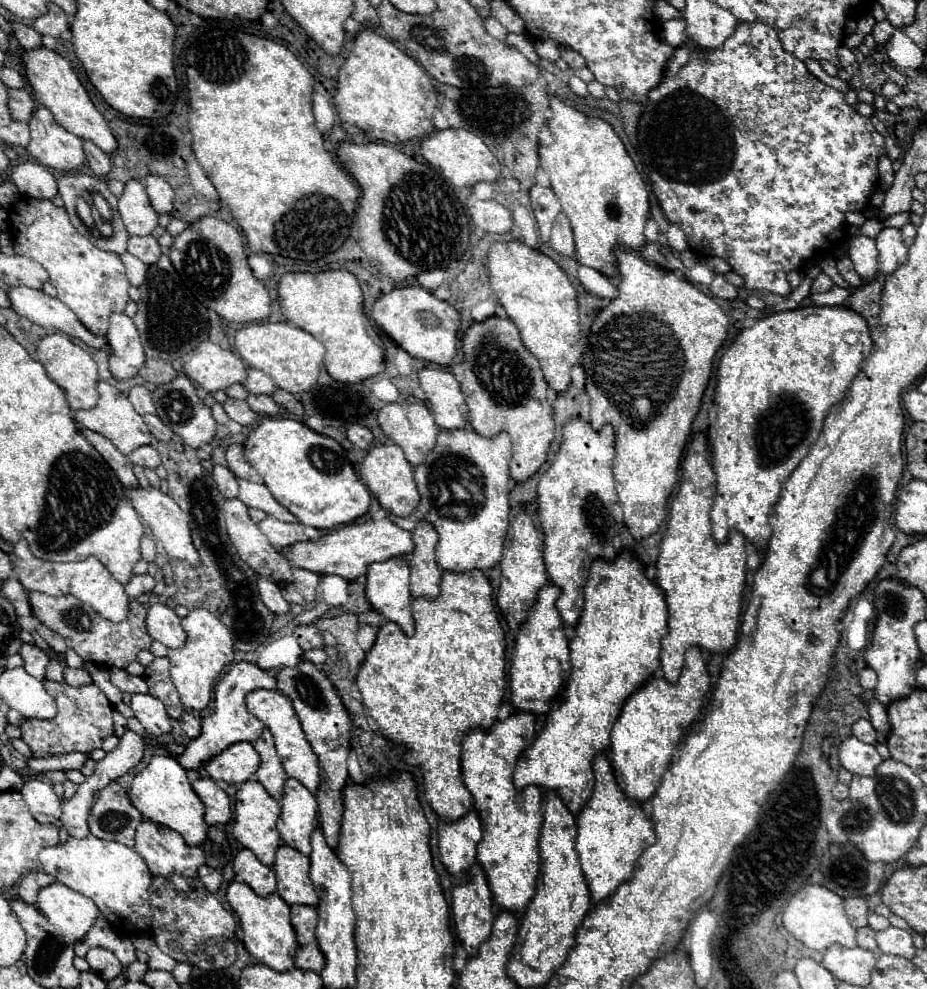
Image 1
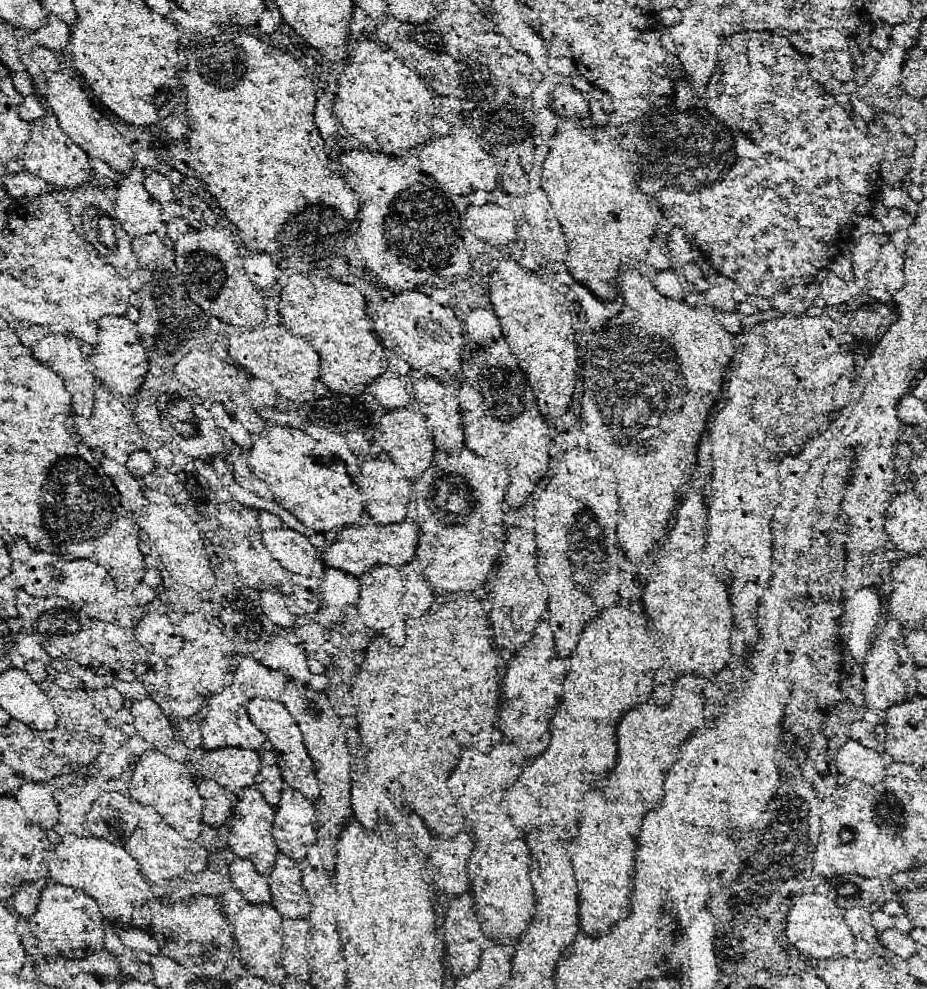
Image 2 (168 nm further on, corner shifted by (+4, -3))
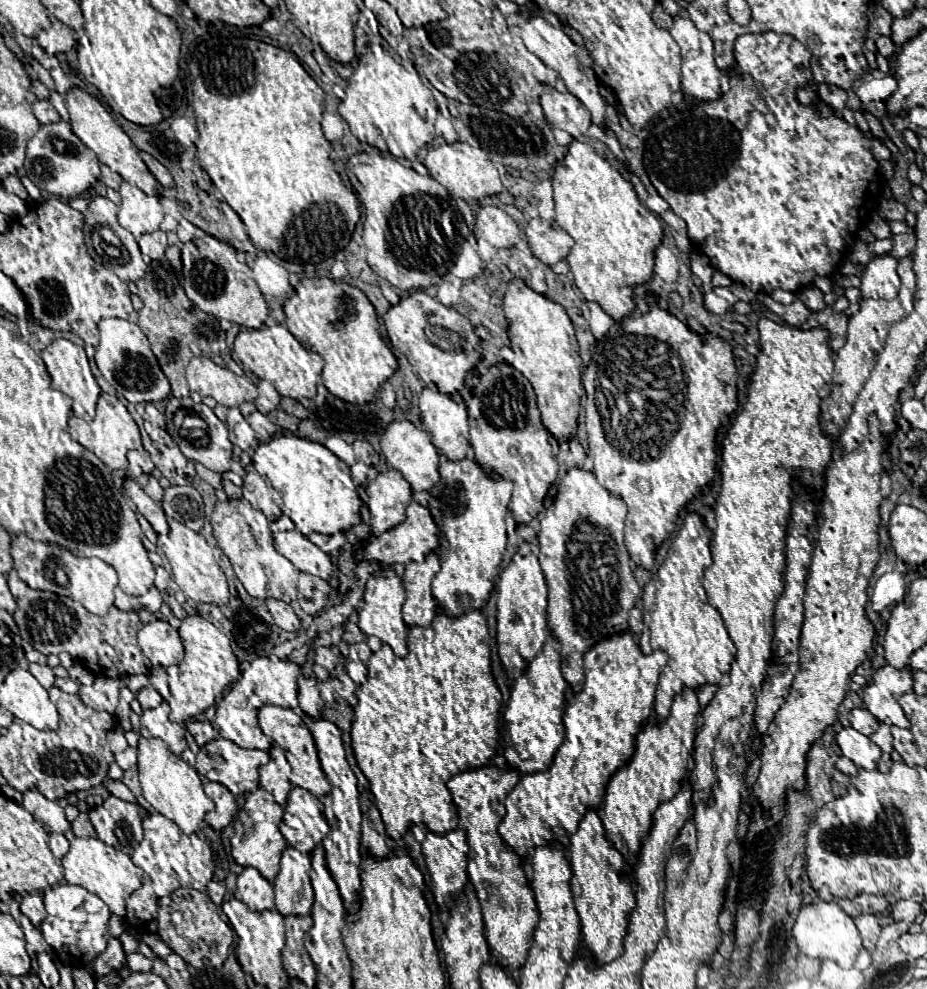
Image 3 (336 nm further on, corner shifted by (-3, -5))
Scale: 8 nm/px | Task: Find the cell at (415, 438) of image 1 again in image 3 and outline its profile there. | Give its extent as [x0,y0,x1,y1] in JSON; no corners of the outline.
[381,420,439,492]

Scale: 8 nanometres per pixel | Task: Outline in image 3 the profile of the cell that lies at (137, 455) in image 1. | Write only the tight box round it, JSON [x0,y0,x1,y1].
[127,450,155,478]

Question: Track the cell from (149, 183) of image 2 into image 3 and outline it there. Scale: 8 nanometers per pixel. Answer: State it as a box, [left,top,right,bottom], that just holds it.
[139,152,173,188]

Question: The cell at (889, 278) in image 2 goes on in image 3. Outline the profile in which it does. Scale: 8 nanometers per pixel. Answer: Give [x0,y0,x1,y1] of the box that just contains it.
[861,254,901,300]

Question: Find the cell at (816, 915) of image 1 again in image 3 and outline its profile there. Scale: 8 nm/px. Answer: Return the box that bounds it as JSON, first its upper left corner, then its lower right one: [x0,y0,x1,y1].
[793,902,861,968]

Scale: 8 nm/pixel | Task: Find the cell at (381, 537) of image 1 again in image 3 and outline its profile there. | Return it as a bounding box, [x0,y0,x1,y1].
[355,502,439,564]

